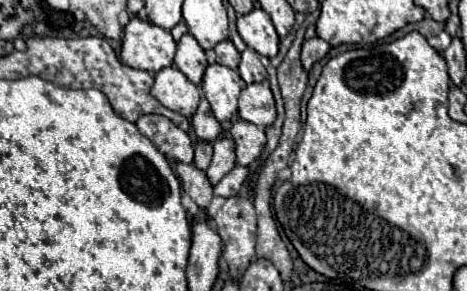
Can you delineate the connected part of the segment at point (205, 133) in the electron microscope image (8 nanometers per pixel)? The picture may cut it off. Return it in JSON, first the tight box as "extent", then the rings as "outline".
{"extent":[191,98,221,142],"outline":[[[201,98],[201,104],[197,108],[197,112],[193,114],[193,120],[191,120],[191,126],[195,130],[195,136],[203,142],[213,142],[219,132],[221,132],[221,124],[215,120],[209,104],[205,98]]]}

